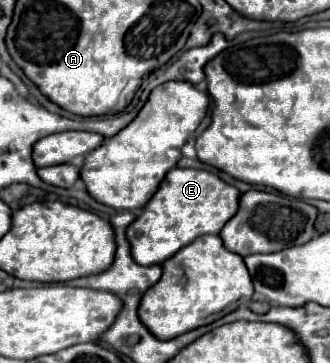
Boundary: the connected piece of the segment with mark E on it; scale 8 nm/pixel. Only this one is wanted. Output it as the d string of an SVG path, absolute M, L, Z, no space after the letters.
M173 168L171 172L167 172L143 212L127 226L131 256L141 266L163 264L195 238L205 234L217 234L225 226L225 222L237 212L237 206L239 190L225 184L219 176L207 170Z

